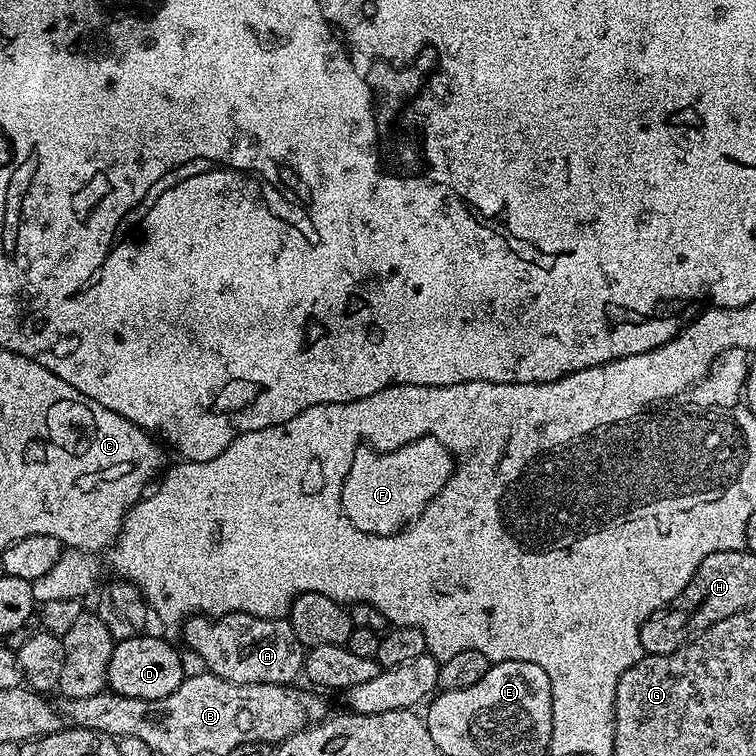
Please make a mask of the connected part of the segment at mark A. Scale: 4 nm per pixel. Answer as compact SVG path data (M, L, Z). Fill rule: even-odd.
M227 612L215 619L193 614L183 621L184 640L203 667L218 678L235 684L291 685L304 666L304 645L298 642L287 619L267 620L245 612Z

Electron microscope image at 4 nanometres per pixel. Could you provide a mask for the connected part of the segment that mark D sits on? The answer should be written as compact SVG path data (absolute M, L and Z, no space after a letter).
M141 634L134 638L115 641L108 667L107 687L118 696L139 700L164 700L183 682L186 675L184 664L172 644L156 636Z

